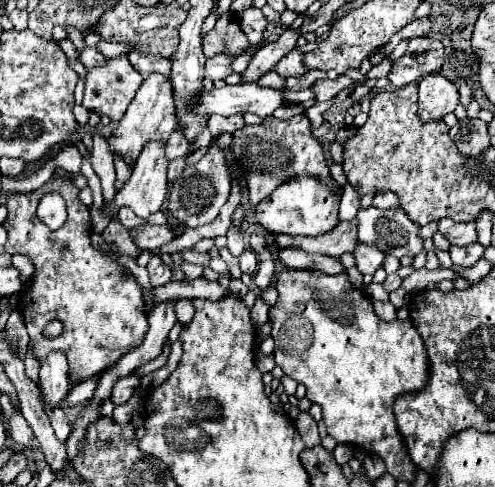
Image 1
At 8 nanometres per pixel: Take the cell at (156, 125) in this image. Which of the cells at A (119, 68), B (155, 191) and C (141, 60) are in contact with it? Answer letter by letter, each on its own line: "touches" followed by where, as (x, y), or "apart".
A: touches (131, 101)
B: touches (144, 147)
C: touches (157, 72)

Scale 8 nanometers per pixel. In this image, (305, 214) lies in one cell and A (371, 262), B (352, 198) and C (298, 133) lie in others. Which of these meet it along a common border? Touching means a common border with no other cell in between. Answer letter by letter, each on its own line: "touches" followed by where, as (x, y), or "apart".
A: apart
B: touches (338, 208)
C: touches (293, 178)

